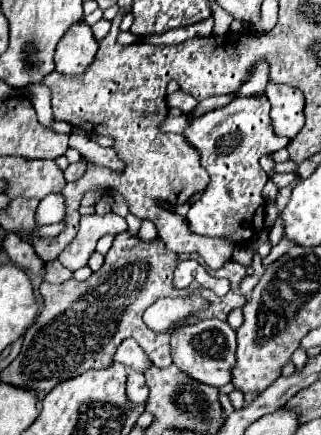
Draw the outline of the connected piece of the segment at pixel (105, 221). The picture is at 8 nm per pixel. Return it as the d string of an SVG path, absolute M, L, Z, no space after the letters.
M108 212L104 216L98 214L86 214L80 218L80 226L78 226L78 234L76 238L60 252L58 260L62 262L62 266L76 270L88 264L90 254L96 248L96 242L106 236L106 234L120 234L128 228L126 220L114 212Z

